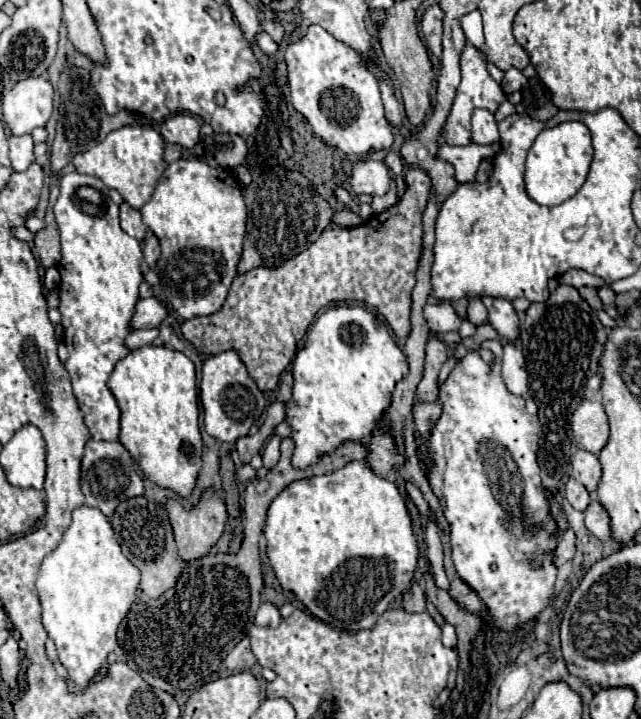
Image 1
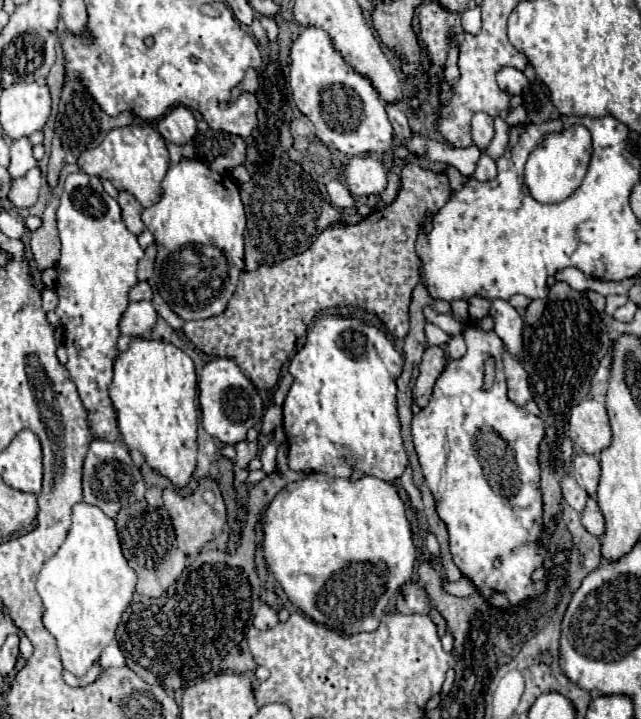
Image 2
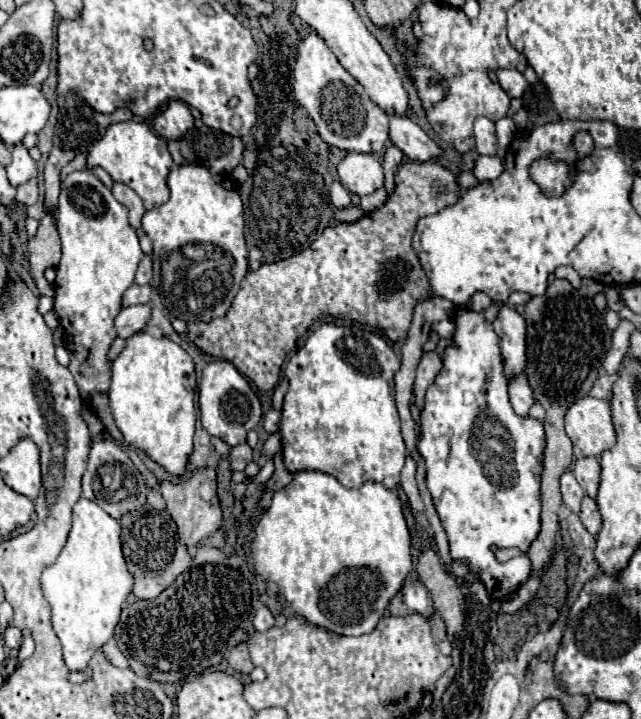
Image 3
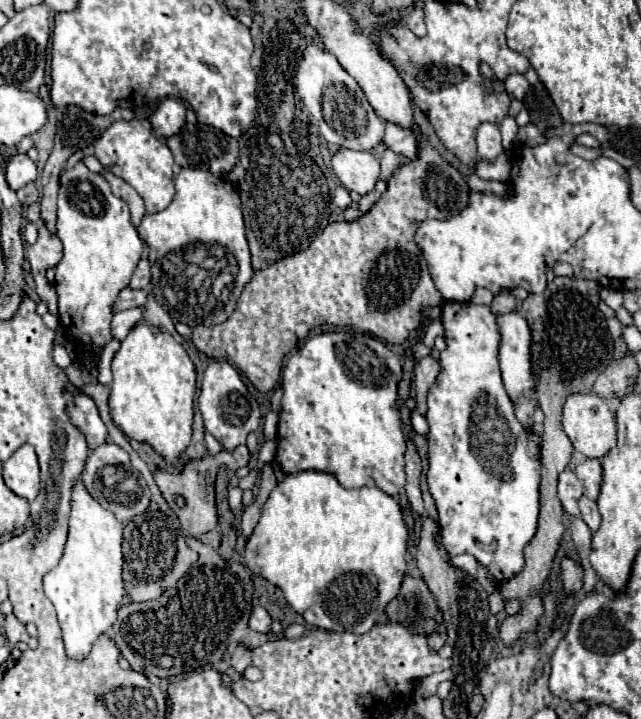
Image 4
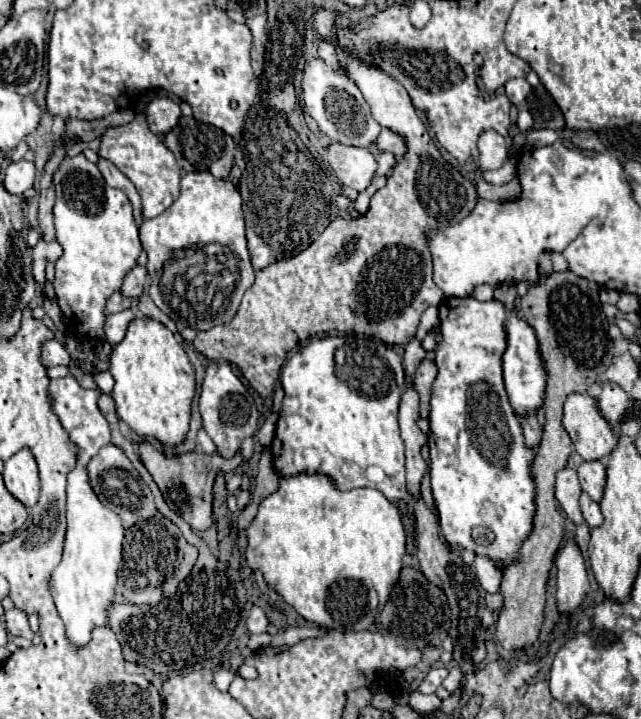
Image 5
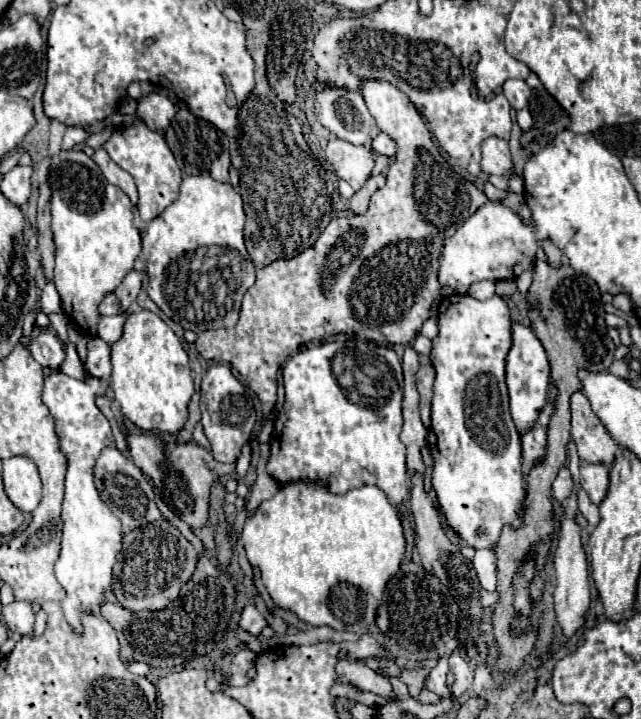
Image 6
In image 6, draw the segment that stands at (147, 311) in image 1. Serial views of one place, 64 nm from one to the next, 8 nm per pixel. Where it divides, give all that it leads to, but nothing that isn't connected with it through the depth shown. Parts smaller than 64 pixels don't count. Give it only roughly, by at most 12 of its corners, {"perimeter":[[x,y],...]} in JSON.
{"perimeter":[[100,316],[96,336],[114,344],[122,336],[124,316]]}

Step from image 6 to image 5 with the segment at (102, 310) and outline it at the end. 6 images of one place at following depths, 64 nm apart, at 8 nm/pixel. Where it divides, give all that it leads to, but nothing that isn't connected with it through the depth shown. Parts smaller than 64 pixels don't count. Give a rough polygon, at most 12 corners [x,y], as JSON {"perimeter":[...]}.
{"perimeter":[[120,292],[108,298],[104,312],[116,314],[132,308],[138,300],[128,300]]}

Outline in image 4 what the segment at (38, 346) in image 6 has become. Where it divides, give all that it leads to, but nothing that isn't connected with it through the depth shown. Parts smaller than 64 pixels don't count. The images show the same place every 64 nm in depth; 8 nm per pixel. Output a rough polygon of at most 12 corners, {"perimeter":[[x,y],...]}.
{"perimeter":[[64,346],[52,348],[52,360],[56,366],[70,366],[70,356]]}

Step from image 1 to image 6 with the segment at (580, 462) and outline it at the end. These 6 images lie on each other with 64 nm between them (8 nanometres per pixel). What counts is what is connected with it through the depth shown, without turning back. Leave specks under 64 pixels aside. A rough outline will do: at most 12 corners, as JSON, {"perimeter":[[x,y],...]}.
{"perimeter":[[606,464],[580,466],[580,482],[598,506],[608,492]]}

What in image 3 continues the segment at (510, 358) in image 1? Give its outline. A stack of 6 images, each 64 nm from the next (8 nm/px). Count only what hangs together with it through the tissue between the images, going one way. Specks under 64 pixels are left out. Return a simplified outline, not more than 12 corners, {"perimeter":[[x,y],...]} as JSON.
{"perimeter":[[526,376],[508,382],[510,402],[518,416],[534,404]]}

